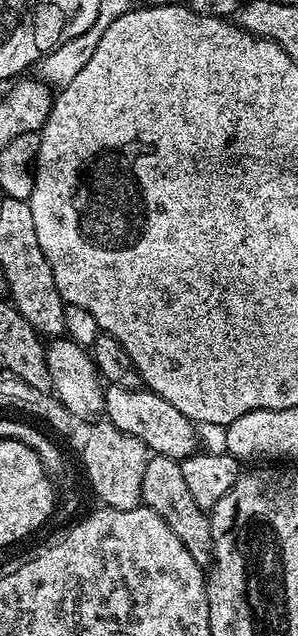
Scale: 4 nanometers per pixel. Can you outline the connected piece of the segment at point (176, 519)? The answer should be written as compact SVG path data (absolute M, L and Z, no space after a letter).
M151 455L150 461L144 466L144 486L142 487L142 504L151 508L168 526L172 526L172 534L184 542L184 547L196 558L196 562L203 566L209 565L214 550L212 526L207 509L196 506L192 493L184 482L184 474L180 470L179 461L167 456Z

